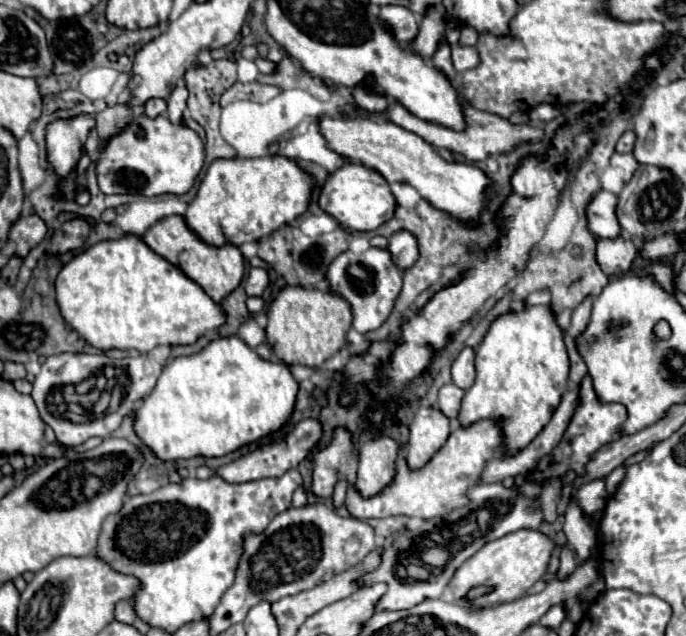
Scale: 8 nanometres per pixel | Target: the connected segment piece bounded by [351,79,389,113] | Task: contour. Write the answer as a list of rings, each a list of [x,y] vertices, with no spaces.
[[[365,79],[363,83],[359,83],[357,87],[351,89],[353,97],[355,97],[355,103],[359,109],[365,109],[369,113],[381,113],[389,107],[389,101],[385,95],[377,95],[375,89],[371,87],[371,81]]]

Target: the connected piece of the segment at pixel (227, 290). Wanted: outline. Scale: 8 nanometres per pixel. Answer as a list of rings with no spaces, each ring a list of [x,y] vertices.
[[[181,215],[165,217],[163,221],[155,223],[151,229],[145,231],[143,241],[163,259],[167,259],[171,265],[179,267],[189,279],[193,279],[217,305],[223,303],[227,295],[231,295],[243,281],[245,275],[245,261],[237,247],[223,245],[223,247],[211,247],[195,237],[193,231],[187,229]]]

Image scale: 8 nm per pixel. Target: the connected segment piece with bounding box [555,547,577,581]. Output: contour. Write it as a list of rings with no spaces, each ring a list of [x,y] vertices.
[[[563,547],[561,549],[561,565],[559,565],[559,571],[557,571],[555,577],[565,581],[575,569],[577,569],[577,563],[575,563],[575,555],[573,555],[571,547]]]

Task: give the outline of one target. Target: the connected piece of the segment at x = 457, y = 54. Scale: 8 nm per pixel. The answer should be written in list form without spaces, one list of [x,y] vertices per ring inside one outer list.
[[[461,43],[451,45],[451,57],[453,57],[453,65],[459,73],[465,69],[473,69],[479,63],[479,55],[477,55],[475,47],[467,47]]]

